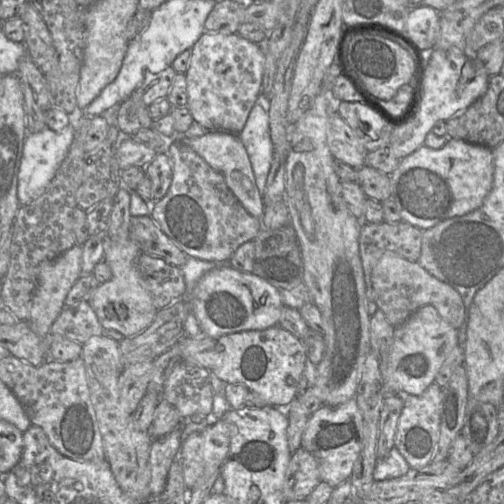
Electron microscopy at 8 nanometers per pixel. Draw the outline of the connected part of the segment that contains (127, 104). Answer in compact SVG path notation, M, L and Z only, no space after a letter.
M128 97L118 106L115 125L123 136L132 136L141 129L152 128L153 122L149 107L141 101Z

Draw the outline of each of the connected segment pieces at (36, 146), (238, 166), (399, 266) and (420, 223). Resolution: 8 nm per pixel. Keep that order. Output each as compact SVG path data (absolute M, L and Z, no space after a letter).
M73 122L60 131L45 127L40 132L26 135L18 172L17 197L20 205L29 205L45 192L67 156L73 139Z
M207 132L200 137L175 136L174 139L193 149L212 169L223 175L227 187L253 217L261 220L265 205L259 193L247 151L238 134Z
M386 252L372 272L373 297L393 327L404 323L409 316L424 305L432 305L439 315L458 329L464 321L465 307L460 294L449 284L440 281L418 262L412 262L394 252Z
M449 138L448 142L440 149L432 149L425 145L422 145L412 154L400 160L398 167L389 176L390 186L391 186L390 198L392 198L395 204L397 205L402 221L405 221L421 230L427 230L444 220L447 220L456 216L463 216L479 208L492 188L493 174L494 174L494 161L493 161L492 149L470 144L464 140Z

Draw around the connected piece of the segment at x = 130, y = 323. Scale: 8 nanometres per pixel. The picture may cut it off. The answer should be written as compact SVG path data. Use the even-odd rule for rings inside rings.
M128 238L124 241L104 240L103 261L111 268L112 278L101 283L90 296L89 303L104 329L116 330L130 337L146 329L154 320L157 308L146 289L146 284L136 267L136 259L141 254L139 245Z

